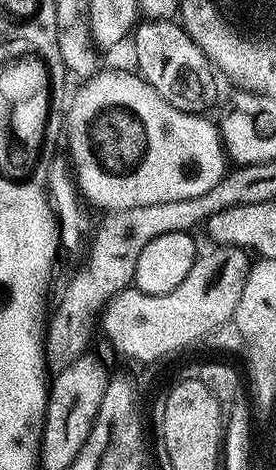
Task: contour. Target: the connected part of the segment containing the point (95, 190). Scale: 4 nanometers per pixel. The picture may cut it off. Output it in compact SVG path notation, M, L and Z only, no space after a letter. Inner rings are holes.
M136 83L136 91L136 103L148 103L156 107L154 111L142 111L152 145L150 157L142 169L98 169L98 153L90 153L90 145L86 143L86 125L82 125L88 123L86 117L90 117L90 93L86 91L86 95L82 95L82 103L76 93L67 102L66 141L68 137L68 153L72 156L71 172L79 196L97 205L100 211L111 211L206 195L206 191L221 181L226 172L226 154L220 143L219 128L213 122L211 125L207 116L170 107L170 103L166 103L158 91L150 91L149 85L142 87L142 83Z

